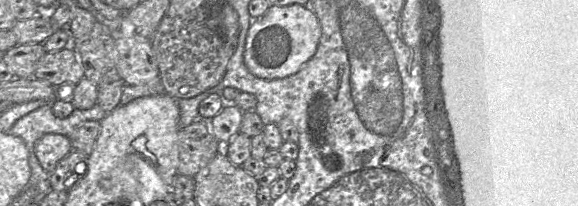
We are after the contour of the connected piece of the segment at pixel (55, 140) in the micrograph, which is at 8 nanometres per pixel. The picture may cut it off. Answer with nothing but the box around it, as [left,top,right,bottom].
[35,134,72,173]

